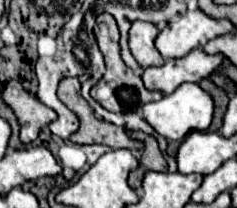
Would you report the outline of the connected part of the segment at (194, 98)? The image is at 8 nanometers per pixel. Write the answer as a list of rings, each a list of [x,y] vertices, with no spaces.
[[[182,83],[174,93],[164,95],[160,101],[144,105],[144,119],[154,127],[156,133],[166,139],[184,139],[190,131],[206,131],[212,123],[214,103],[212,97],[196,83]]]

